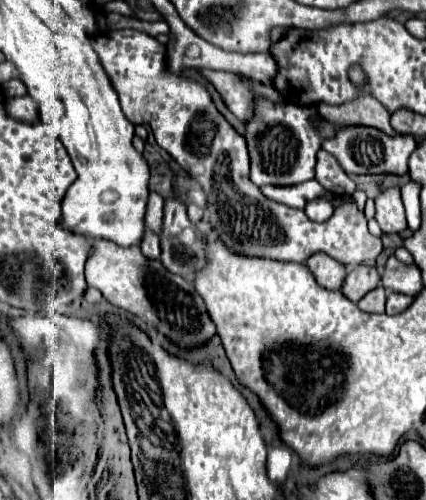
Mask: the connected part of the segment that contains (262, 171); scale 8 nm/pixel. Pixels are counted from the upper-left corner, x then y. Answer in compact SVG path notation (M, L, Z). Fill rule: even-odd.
M256 99L254 113L246 121L246 147L250 151L250 181L258 187L290 187L314 179L316 153L326 139L334 137L334 125L322 121L318 109L296 103L270 103ZM320 119L320 123L318 123Z

